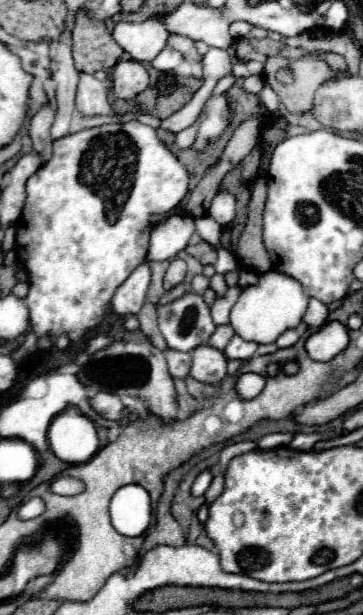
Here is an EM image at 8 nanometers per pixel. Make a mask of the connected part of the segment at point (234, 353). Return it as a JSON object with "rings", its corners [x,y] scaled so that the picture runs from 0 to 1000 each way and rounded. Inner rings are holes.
{"rings":[[[642,545],[642,551],[620,564],[620,577],[631,584],[664,584],[664,587],[691,584],[702,577],[702,571],[708,571],[708,558],[680,558],[658,545]]]}

